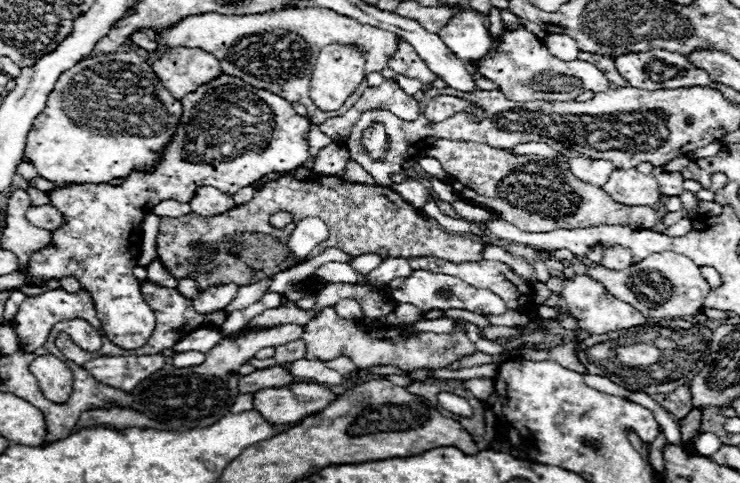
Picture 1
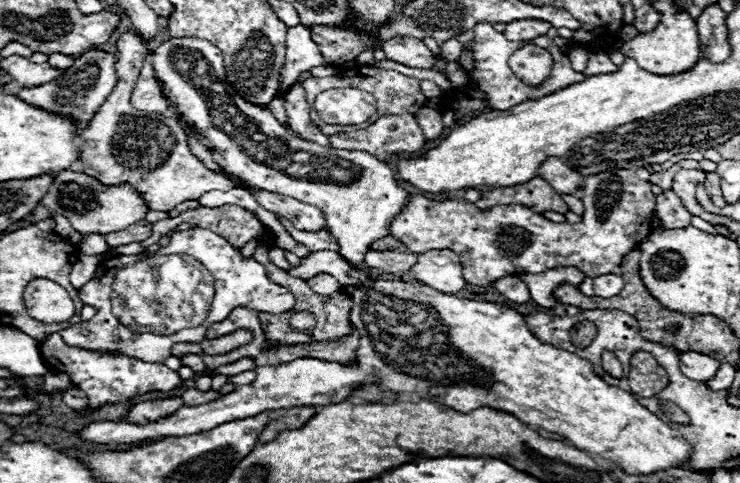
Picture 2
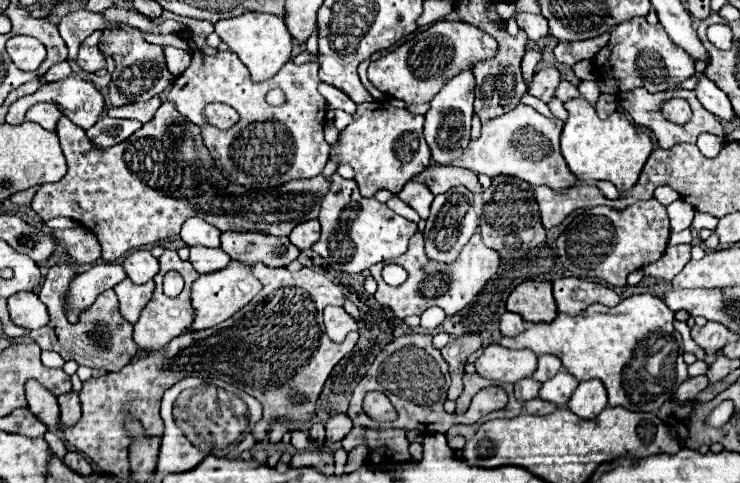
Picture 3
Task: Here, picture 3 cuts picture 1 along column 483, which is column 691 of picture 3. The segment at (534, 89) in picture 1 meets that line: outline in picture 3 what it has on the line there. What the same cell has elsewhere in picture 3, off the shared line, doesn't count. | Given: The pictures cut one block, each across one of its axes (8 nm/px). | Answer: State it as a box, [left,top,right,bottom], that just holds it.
[592,18,694,92]

